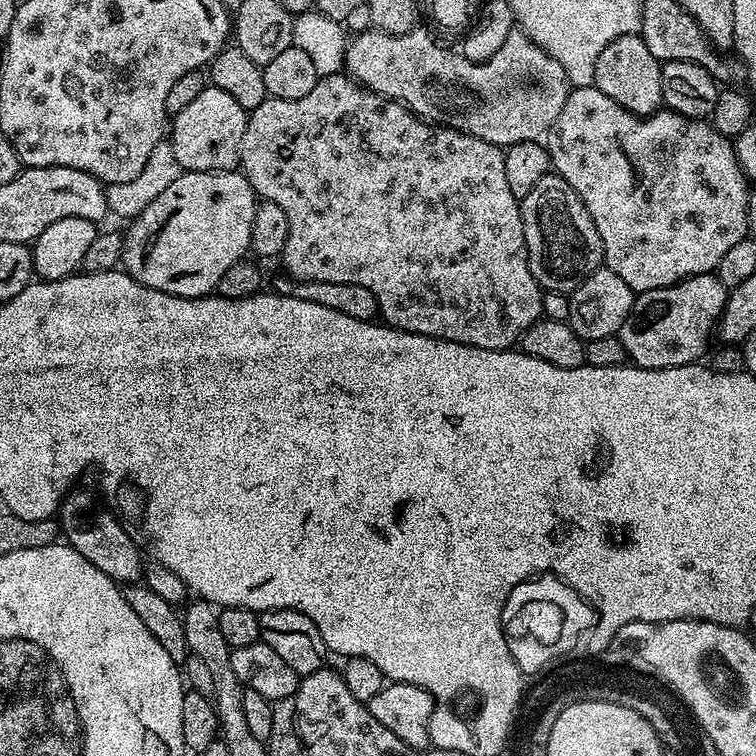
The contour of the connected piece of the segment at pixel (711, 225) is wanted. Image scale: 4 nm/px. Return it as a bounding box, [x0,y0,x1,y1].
[546,86,750,293]

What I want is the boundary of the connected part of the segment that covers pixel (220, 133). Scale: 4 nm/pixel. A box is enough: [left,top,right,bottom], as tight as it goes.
[170,86,248,172]

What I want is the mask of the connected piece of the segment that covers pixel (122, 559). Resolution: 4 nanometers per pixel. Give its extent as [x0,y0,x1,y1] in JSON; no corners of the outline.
[58,491,142,586]

